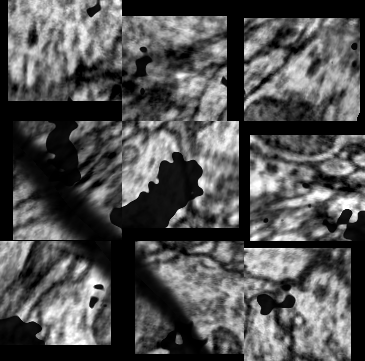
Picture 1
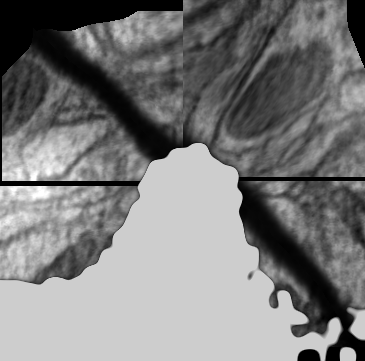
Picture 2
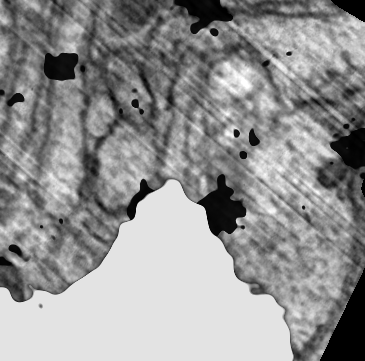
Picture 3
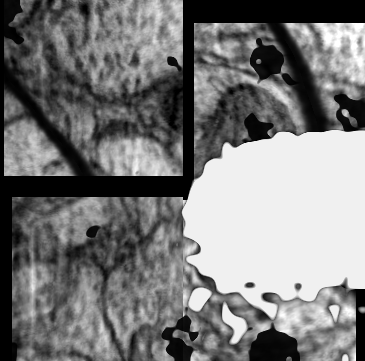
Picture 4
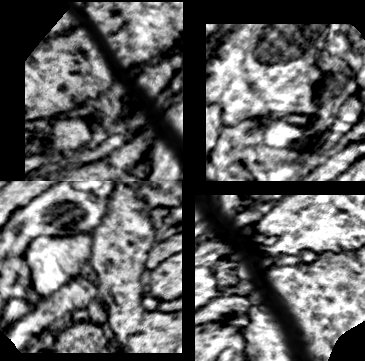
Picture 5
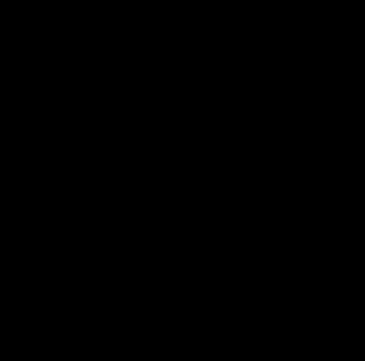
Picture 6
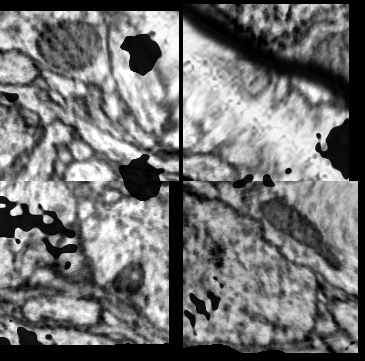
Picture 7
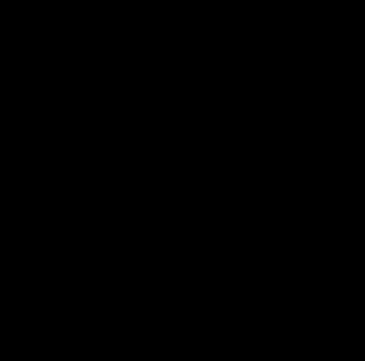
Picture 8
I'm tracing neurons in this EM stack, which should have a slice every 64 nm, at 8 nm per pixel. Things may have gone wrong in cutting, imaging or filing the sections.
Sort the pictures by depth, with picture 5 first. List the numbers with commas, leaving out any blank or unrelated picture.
5, 3, 7, 2, 1, 4

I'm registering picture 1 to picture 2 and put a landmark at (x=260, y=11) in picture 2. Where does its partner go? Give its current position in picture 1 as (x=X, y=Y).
(x=261, y=57)

